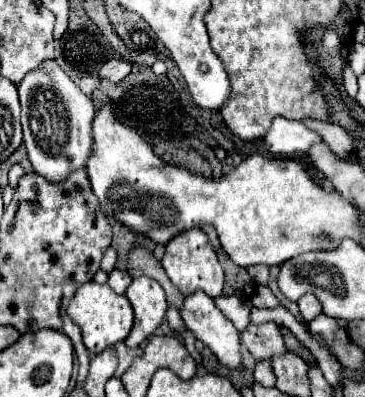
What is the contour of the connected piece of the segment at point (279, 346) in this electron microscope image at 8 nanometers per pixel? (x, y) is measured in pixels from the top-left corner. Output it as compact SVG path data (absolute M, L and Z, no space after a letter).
M272 321L262 325L248 325L242 331L242 343L254 355L256 361L282 357L288 353L288 347L280 333L280 325Z

